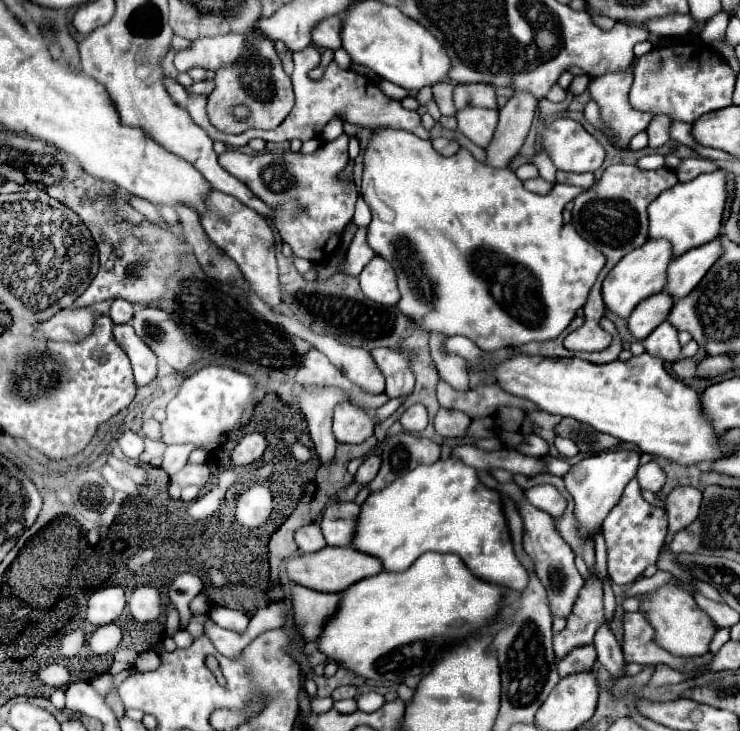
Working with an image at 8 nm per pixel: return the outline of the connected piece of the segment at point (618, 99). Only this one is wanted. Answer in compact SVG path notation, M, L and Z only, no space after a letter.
M631 65L623 71L617 71L617 73L605 73L605 75L599 75L599 77L591 77L589 81L589 95L591 99L599 105L599 111L601 111L601 121L605 123L605 137L611 141L611 145L615 147L625 147L629 145L631 137L637 135L639 131L645 131L649 121L651 121L651 113L643 113L643 111L637 111L631 107L629 103L629 89L631 89Z

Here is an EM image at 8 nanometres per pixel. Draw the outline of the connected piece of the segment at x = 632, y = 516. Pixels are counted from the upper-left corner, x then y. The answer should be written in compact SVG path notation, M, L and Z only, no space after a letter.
M633 479L625 487L621 501L611 509L611 513L603 521L603 537L607 545L607 573L611 581L617 585L633 583L649 565L657 563L657 555L667 537L667 515L663 509L649 505L641 497L638 481Z

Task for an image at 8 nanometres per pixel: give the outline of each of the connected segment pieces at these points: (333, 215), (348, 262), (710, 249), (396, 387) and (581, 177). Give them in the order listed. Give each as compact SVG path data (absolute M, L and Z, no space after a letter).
M343 133L339 139L331 143L323 143L317 151L305 155L305 153L293 153L287 151L285 155L277 153L261 153L261 155L245 155L235 149L229 149L219 155L219 165L225 167L231 175L235 175L239 181L243 181L255 195L259 195L265 203L271 207L277 207L277 219L275 219L275 231L279 233L281 240L289 243L293 253L297 257L309 259L309 261L321 261L325 255L333 253L335 247L341 241L341 233L351 221L355 213L355 199L357 199L357 187L353 181L341 179L343 169L349 165L349 153L347 153L349 137Z
M361 227L355 235L355 239L351 241L349 249L347 249L347 257L345 261L339 265L339 273L347 273L357 277L363 267L375 257L375 253L371 251L371 247L367 245L367 237L365 237L365 227Z
M711 241L703 245L703 249L691 249L691 253L683 253L679 261L671 261L667 267L667 285L665 291L671 295L671 299L687 297L697 283L703 279L703 275L709 271L709 267L719 259L719 241Z
M373 349L371 357L387 379L385 393L389 399L405 397L411 393L413 373L411 373L407 355L403 355L399 351L391 351L391 349Z
M557 171L557 183L567 183L567 185L579 185L579 187L591 187L593 185L593 173L565 173Z

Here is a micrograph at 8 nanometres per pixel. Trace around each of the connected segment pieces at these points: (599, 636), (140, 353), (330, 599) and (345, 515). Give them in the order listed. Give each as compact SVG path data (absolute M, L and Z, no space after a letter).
M601 623L597 633L595 633L595 641L593 641L595 649L597 649L597 659L605 665L605 669L611 675L619 675L621 669L625 667L623 661L623 653L621 653L621 645L617 641L617 637L613 635L613 631L609 629L607 623Z
M115 325L113 329L115 341L119 347L129 355L133 373L135 373L135 385L149 385L157 375L157 357L151 353L151 349L135 335L131 325Z
M291 587L291 605L293 605L293 619L295 629L305 643L315 641L323 621L335 613L339 603L339 593L319 593L307 587Z
M335 501L325 507L323 519L321 519L321 531L323 531L327 545L335 545L335 547L351 545L357 513L359 513L357 503Z

